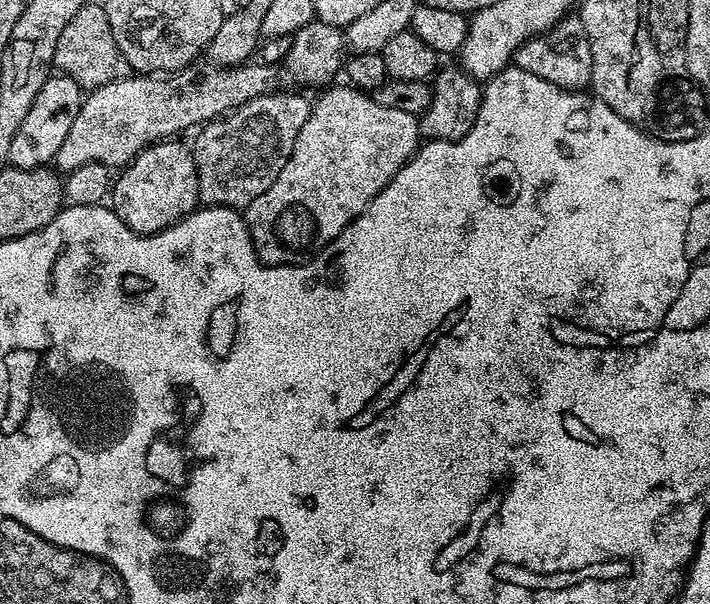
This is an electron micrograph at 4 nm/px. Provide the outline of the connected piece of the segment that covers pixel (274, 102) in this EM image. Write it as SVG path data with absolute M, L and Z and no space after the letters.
M276 95L255 96L250 102L204 124L195 133L192 157L198 170L201 205L243 210L258 194L266 194L274 186L274 178L282 174L282 166L286 166L294 142L312 112L312 104L304 96Z

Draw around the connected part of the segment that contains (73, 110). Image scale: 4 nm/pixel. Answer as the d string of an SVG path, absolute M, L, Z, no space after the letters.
M65 74L50 75L34 98L30 112L22 120L18 132L14 134L13 142L10 144L8 164L14 168L42 168L51 165L58 154L58 146L66 142L70 126L74 126L74 118L80 109L81 99L81 86L73 77Z

